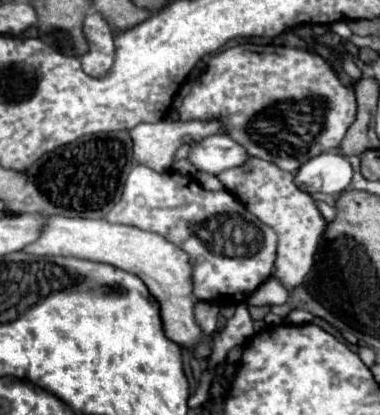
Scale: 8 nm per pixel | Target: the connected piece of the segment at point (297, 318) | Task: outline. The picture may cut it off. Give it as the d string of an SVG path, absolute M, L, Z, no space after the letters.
M294 310L290 312L284 320L292 325L301 325L312 321L314 316L304 310Z

